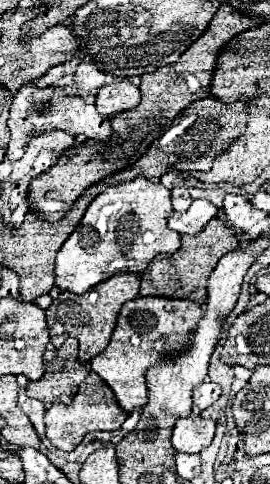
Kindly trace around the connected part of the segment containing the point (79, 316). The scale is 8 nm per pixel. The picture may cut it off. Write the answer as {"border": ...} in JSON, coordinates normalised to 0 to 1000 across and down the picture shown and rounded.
{"border":[[[437,566],[422,574],[400,574],[378,583],[378,591],[356,591],[348,599],[274,612],[259,603],[230,603],[193,632],[170,640],[178,674],[185,674],[185,698],[200,719],[222,719],[252,694],[296,702],[296,744],[326,748],[370,727],[393,723],[415,682],[430,674],[430,657],[444,649],[444,636],[459,624],[496,620],[519,599],[519,570],[511,566]]]}

